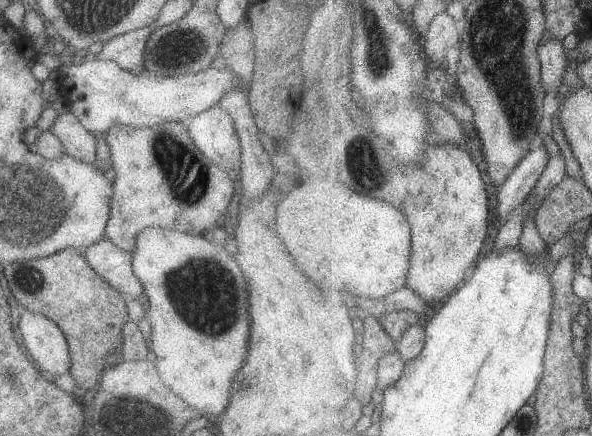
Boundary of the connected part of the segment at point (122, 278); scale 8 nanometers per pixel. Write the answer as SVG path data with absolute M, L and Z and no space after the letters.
M102 238L82 249L87 264L103 280L126 298L139 298L144 294L139 279L133 274L131 255Z

